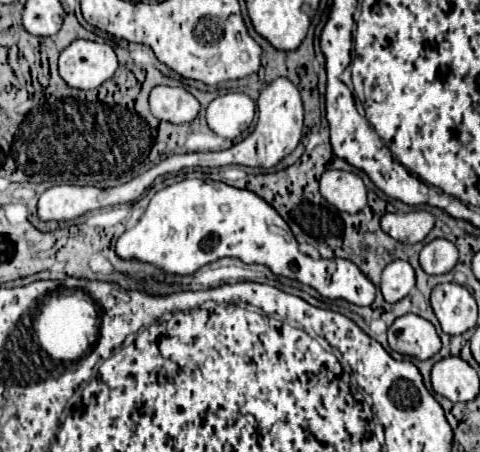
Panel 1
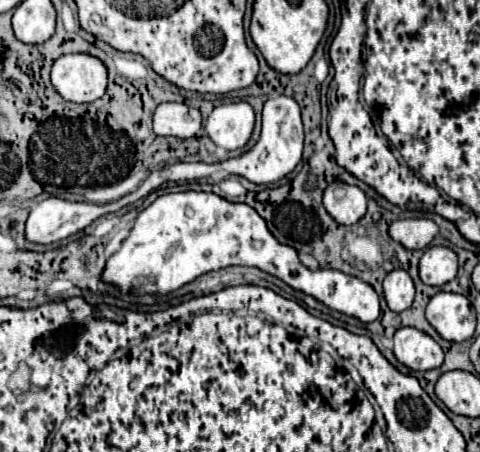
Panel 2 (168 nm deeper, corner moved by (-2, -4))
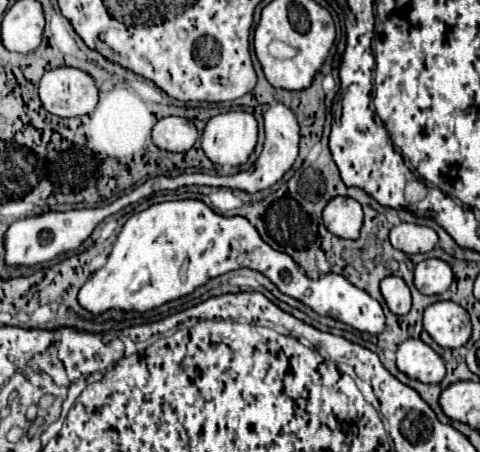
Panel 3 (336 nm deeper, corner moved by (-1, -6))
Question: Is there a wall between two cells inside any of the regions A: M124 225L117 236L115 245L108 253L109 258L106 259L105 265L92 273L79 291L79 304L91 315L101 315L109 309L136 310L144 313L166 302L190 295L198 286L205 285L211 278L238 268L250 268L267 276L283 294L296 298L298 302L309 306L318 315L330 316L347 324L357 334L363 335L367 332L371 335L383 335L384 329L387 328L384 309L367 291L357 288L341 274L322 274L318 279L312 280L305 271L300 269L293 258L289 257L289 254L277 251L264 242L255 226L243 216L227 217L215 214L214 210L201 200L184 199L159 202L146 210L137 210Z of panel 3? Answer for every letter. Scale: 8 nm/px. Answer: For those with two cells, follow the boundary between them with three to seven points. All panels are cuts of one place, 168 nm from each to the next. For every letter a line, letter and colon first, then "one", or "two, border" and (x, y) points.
A: one

